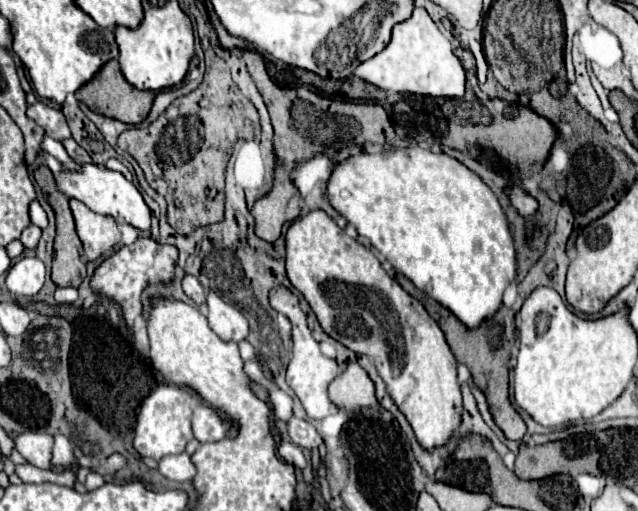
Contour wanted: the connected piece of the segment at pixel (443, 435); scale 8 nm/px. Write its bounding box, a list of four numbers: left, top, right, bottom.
[286,210,462,448]

